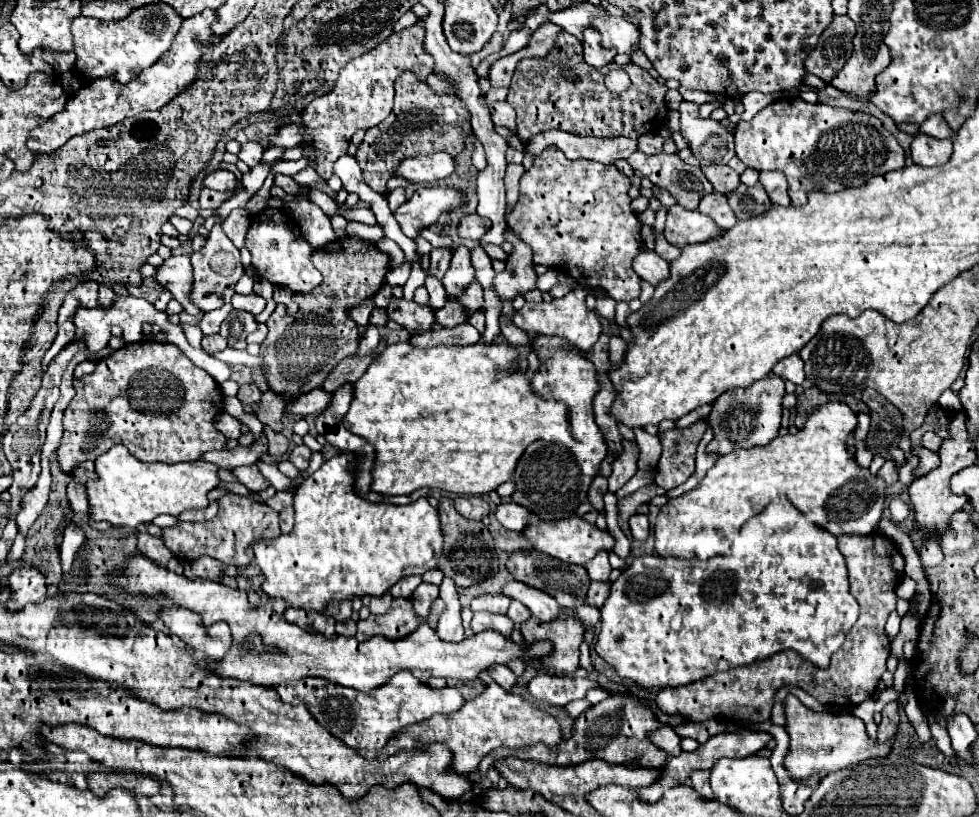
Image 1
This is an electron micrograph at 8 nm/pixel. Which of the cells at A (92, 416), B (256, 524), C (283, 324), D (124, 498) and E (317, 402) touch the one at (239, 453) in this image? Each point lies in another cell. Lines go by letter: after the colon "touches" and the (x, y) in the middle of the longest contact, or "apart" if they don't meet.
A: touches (211, 450)
B: apart
C: apart
D: touches (210, 462)
E: apart

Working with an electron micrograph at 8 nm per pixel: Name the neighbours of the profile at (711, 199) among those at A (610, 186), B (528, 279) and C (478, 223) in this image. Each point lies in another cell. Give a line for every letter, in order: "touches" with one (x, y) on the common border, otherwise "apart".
A: apart
B: apart
C: apart

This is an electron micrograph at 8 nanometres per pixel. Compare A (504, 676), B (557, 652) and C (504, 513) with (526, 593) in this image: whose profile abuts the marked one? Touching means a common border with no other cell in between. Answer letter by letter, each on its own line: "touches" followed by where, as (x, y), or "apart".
A: apart
B: touches (554, 618)
C: apart

